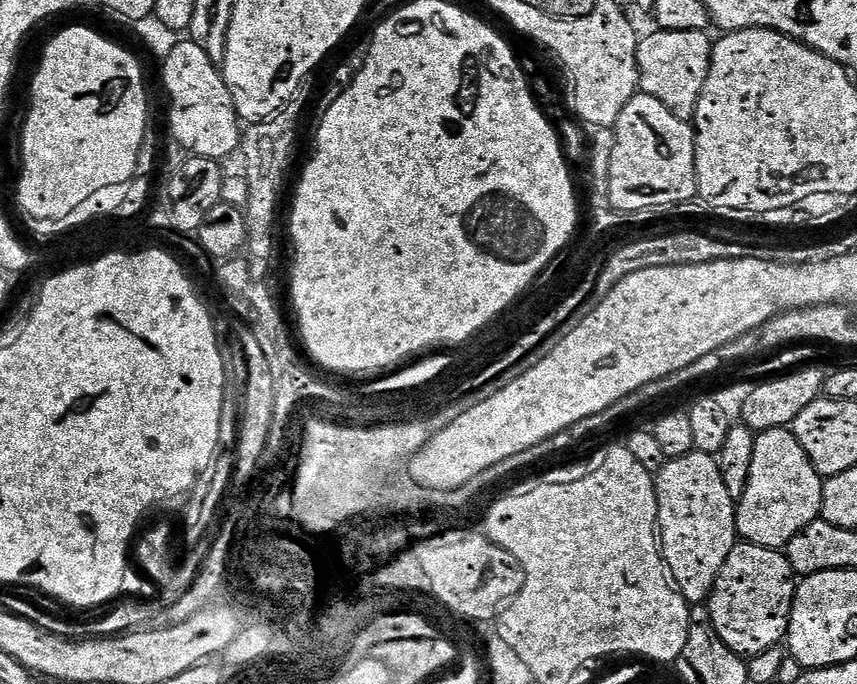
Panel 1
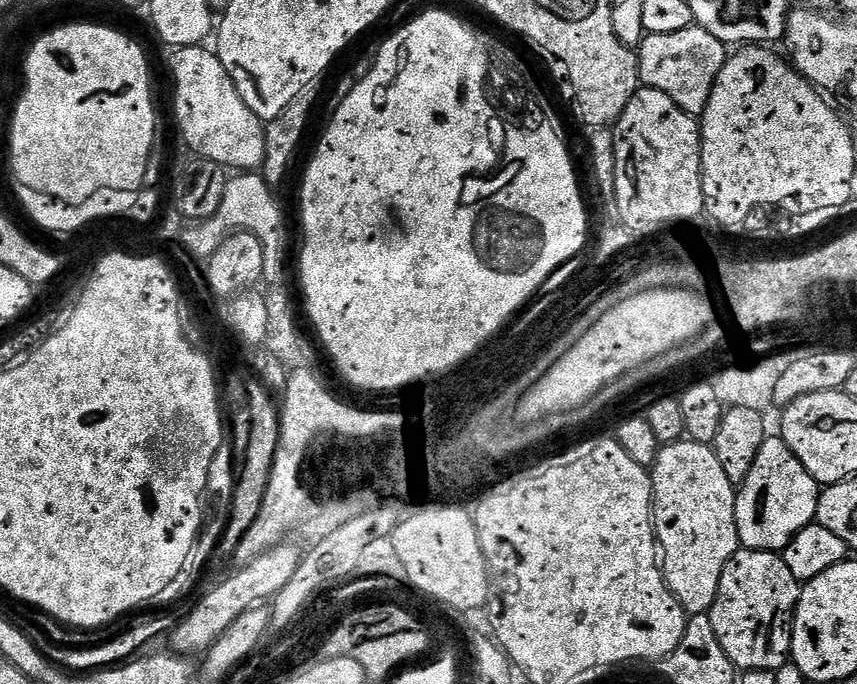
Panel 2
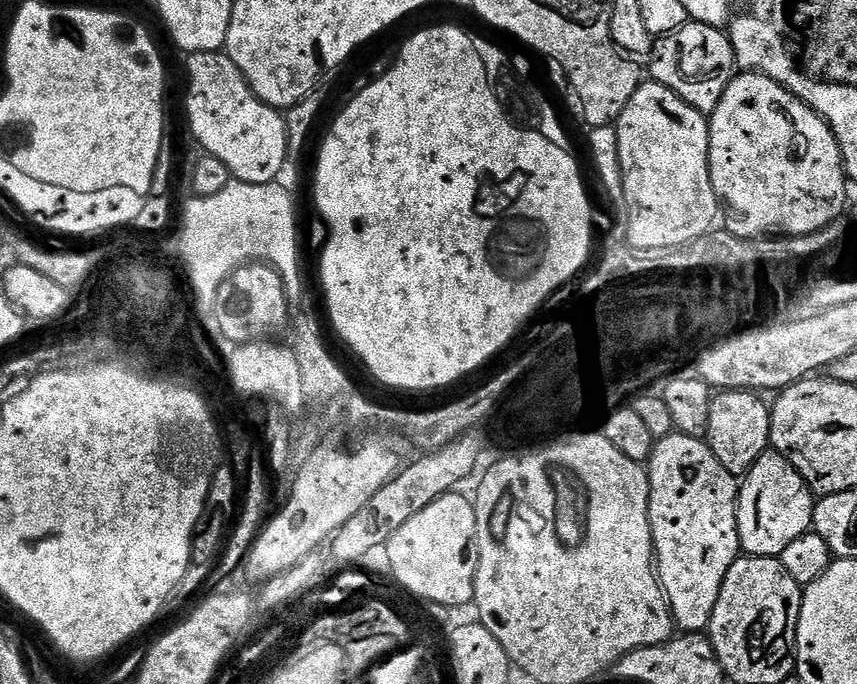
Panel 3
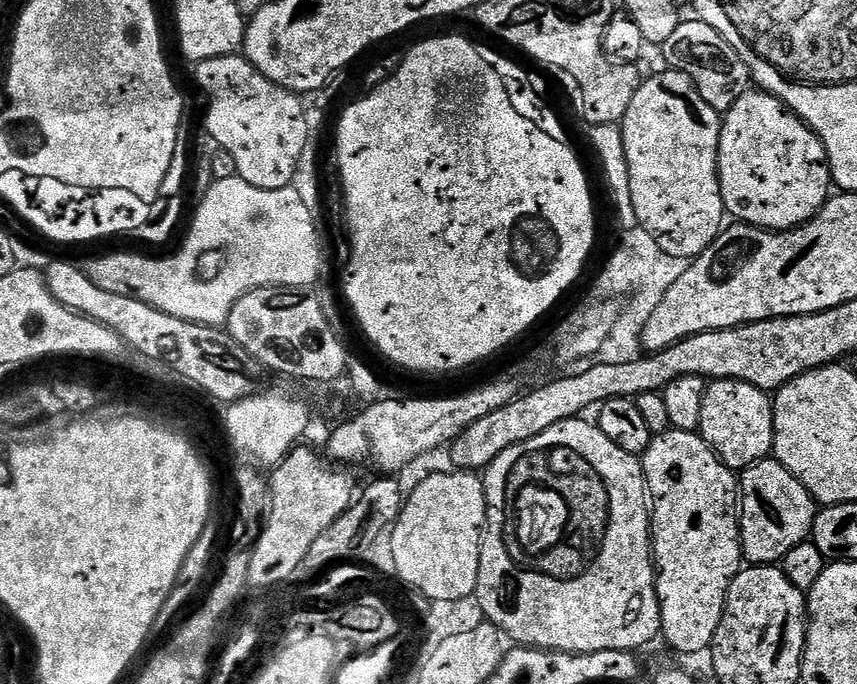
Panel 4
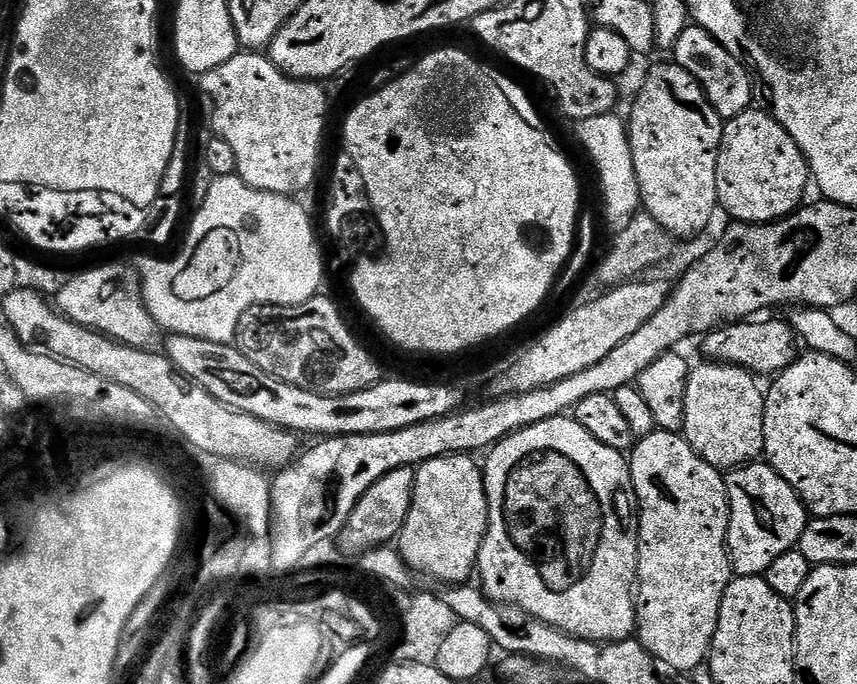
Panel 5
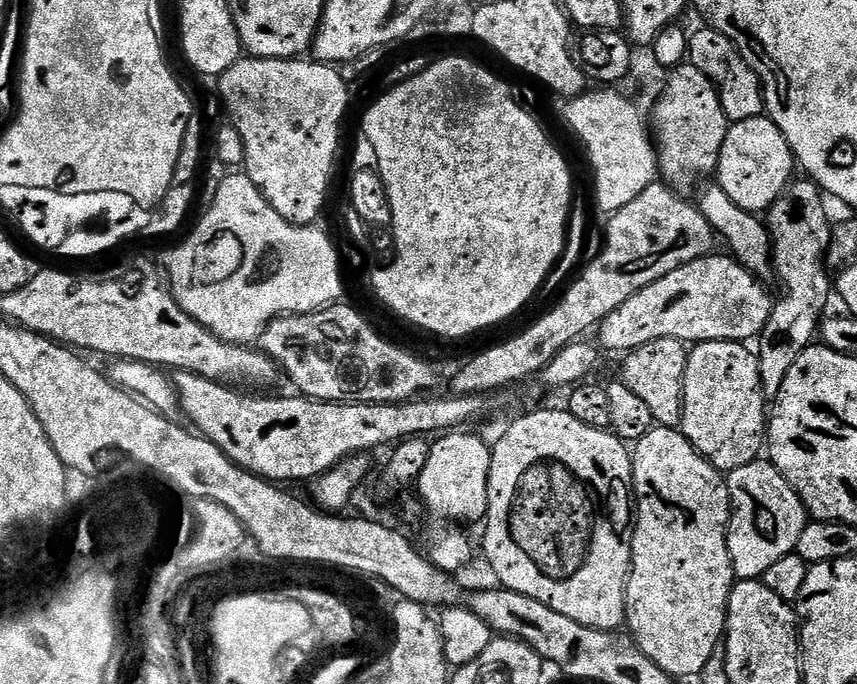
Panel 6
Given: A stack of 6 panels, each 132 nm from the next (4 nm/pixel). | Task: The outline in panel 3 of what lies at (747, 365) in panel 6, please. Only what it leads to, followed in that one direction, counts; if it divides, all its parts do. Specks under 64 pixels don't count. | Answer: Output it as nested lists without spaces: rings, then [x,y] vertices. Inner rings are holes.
[[[724,390],[712,398],[706,443],[714,458],[737,478],[747,476],[754,462],[758,462],[770,448],[772,413],[769,405],[764,405],[759,398],[752,390]]]

